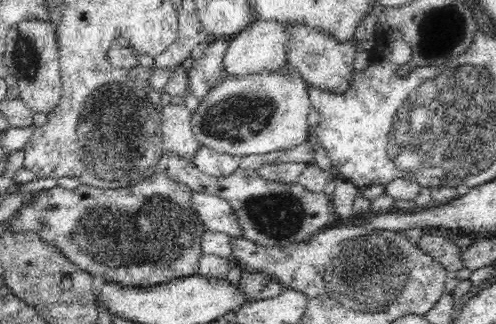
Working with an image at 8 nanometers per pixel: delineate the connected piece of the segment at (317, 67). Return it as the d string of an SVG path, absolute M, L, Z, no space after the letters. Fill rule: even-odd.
M290 24L289 30L288 64L309 86L337 93L350 88L355 53L359 51L354 40L341 43L319 29L301 24Z

